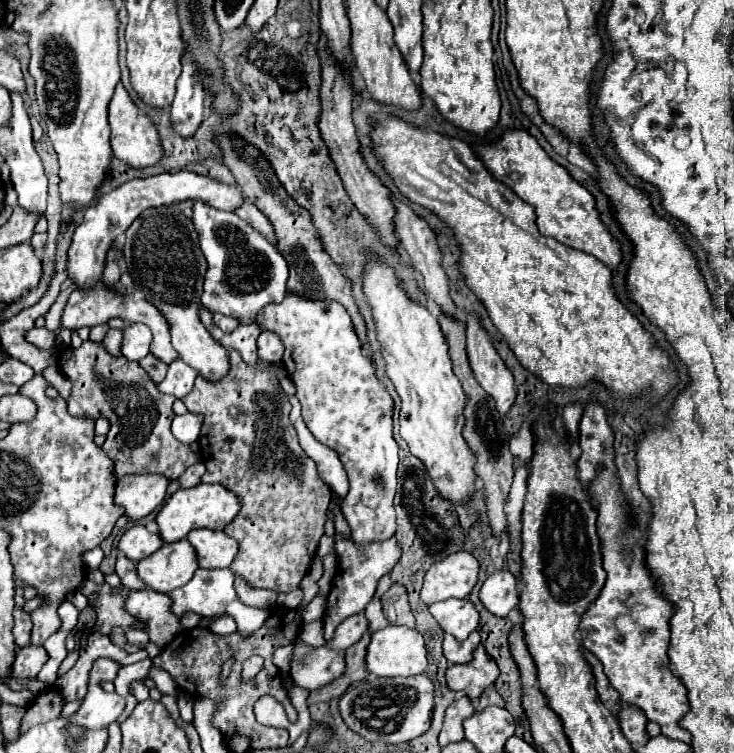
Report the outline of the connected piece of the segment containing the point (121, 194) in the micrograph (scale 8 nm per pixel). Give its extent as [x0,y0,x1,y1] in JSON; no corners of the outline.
[68,171,244,289]

